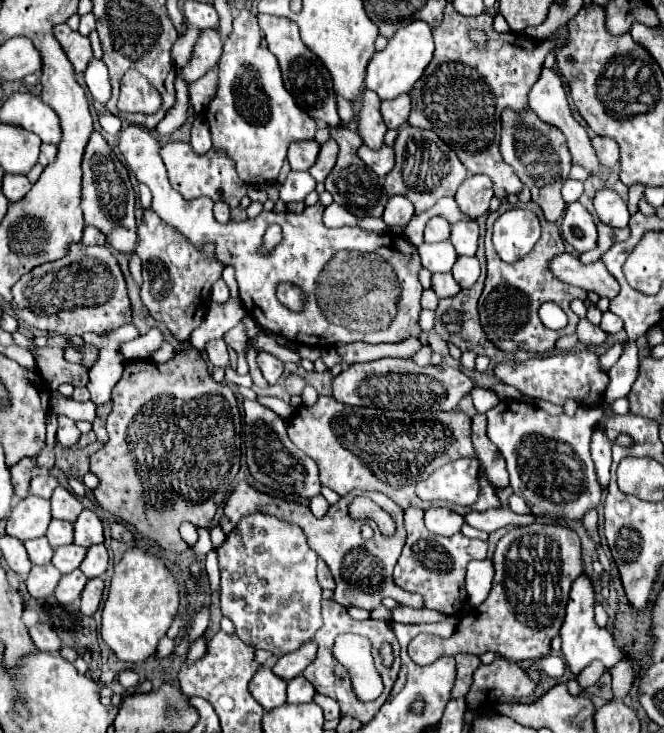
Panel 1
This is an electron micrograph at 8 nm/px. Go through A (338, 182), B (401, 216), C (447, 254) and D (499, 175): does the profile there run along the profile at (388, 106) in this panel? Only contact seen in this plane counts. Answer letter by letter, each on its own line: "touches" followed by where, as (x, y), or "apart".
A: apart
B: apart
C: apart
D: touches (411, 107)

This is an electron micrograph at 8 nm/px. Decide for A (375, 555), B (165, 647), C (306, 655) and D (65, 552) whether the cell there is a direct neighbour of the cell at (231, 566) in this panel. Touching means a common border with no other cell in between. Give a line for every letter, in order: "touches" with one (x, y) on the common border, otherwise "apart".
A: touches (284, 521)
B: apart
C: touches (294, 650)
D: apart

